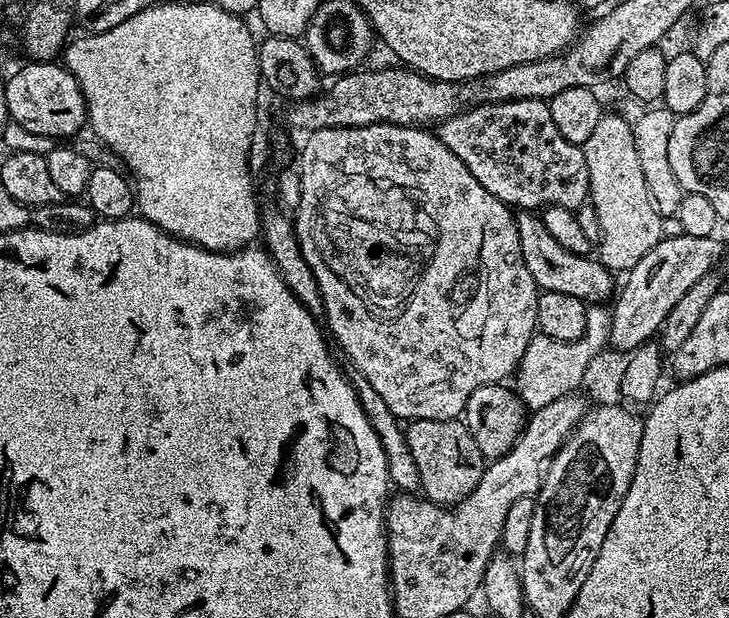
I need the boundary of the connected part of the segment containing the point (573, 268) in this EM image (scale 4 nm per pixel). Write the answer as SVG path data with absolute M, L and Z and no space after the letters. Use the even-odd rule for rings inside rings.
M517 211L515 218L518 238L522 246L522 262L526 262L526 270L530 270L530 278L534 278L537 289L570 294L585 302L608 302L613 299L613 273L609 272L599 259L579 256L558 246L558 242L554 242L554 238L544 229L544 221L535 211Z

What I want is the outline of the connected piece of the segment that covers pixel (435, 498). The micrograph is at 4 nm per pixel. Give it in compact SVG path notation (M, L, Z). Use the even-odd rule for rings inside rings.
M463 419L413 420L407 425L406 439L414 464L418 466L423 495L434 504L461 504L478 486L486 467L486 459Z

